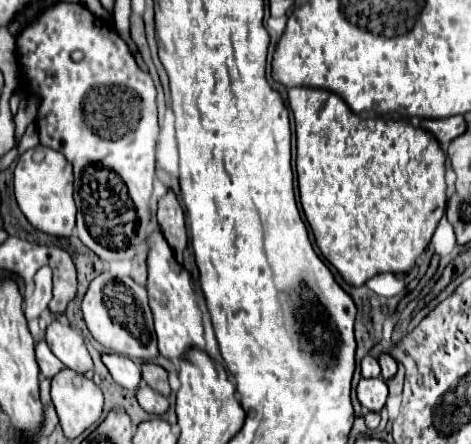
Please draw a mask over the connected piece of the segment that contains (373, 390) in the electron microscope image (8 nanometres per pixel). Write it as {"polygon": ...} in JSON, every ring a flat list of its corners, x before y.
{"polygon":[[360,379,358,387,356,387,356,395,358,401,370,409,370,411,380,411,386,403,388,397,388,387,384,383,384,379]]}

